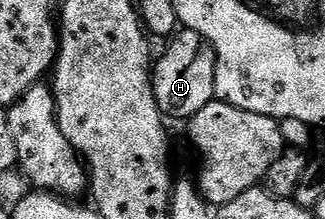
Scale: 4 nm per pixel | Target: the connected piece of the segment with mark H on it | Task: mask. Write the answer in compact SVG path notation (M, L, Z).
M183 29L176 32L170 38L167 50L163 58L156 60L153 65L151 85L155 89L155 98L159 104L159 110L168 118L184 117L190 119L201 111L201 107L216 100L215 95L215 53L200 33L194 33L191 29Z

